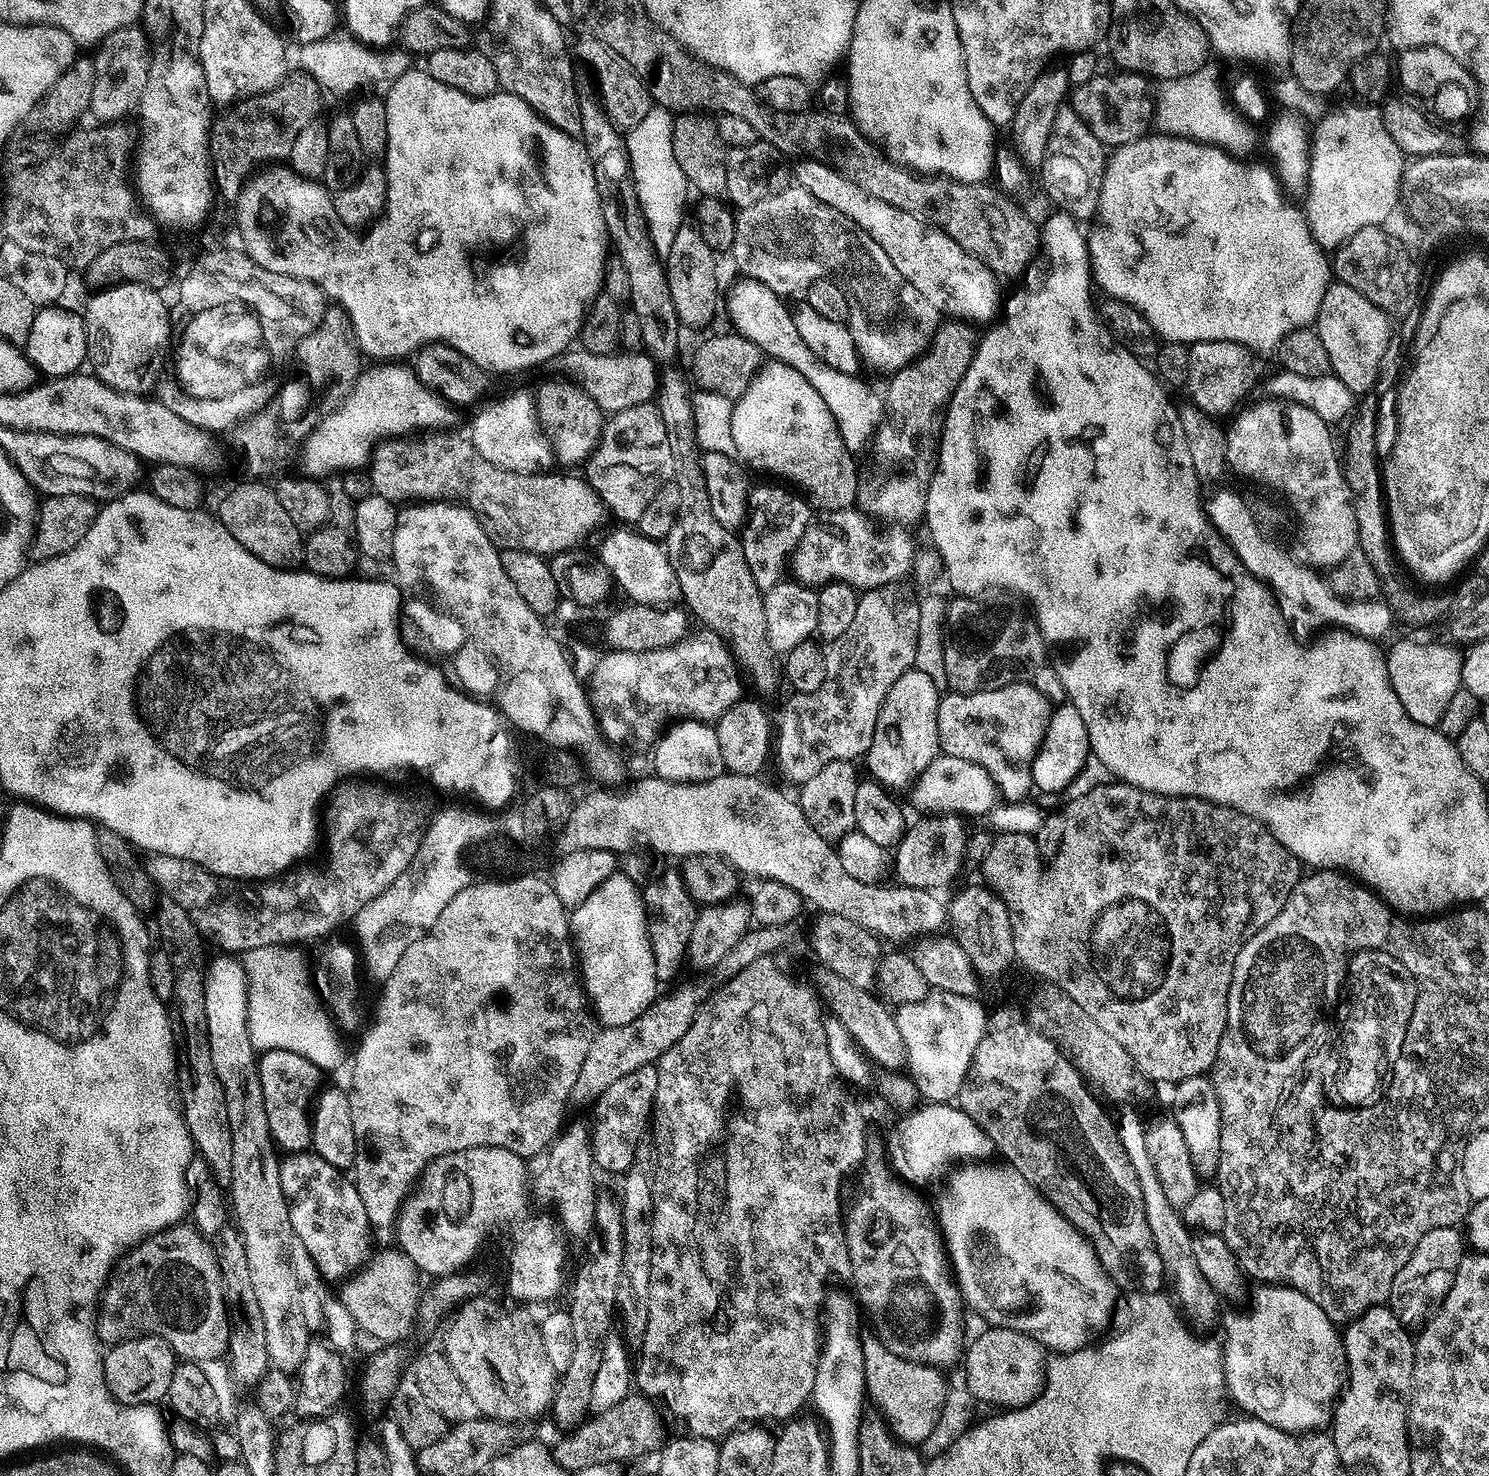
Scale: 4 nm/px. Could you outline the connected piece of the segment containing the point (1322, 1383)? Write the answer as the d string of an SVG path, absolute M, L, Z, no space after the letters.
M1260 1286L1256 1292L1256 1308L1249 1312L1242 1312L1238 1316L1228 1316L1224 1320L1224 1344L1222 1343L1222 1355L1224 1357L1224 1387L1227 1395L1232 1395L1232 1400L1241 1408L1241 1413L1247 1414L1253 1420L1261 1420L1270 1426L1274 1426L1283 1432L1294 1432L1297 1434L1312 1434L1331 1421L1334 1413L1334 1405L1342 1392L1342 1369L1344 1363L1344 1342L1337 1325L1332 1323L1329 1316L1322 1312L1306 1294L1302 1294L1297 1288L1287 1286Z

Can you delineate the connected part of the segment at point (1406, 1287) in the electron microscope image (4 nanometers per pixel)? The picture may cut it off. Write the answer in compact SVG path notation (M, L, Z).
M1459 1227L1430 1230L1430 1234L1426 1234L1426 1238L1418 1242L1418 1246L1414 1246L1414 1254L1410 1254L1410 1262L1406 1262L1402 1270L1398 1270L1392 1283L1390 1307L1399 1317L1402 1325L1411 1326L1410 1324L1415 1320L1423 1321L1433 1305L1443 1300L1454 1282L1458 1266L1465 1255L1466 1240Z

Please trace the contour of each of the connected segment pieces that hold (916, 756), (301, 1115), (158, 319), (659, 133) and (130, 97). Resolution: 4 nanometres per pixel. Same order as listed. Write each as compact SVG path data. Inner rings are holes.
M914 666L903 672L890 686L886 698L882 702L882 710L878 710L878 722L874 726L874 738L866 753L868 768L877 781L904 780L913 777L921 771L925 764L940 752L940 739L938 738L938 706L940 705L941 689L926 678Z
M270 1050L259 1057L258 1067L260 1081L262 1082L262 1102L266 1102L266 1118L270 1122L272 1139L281 1149L299 1151L306 1144L306 1133L310 1128L310 1109L314 1104L314 1097L321 1091L320 1077L322 1071L308 1058L300 1054L291 1053L289 1050Z
M116 284L113 288L101 288L91 293L88 305L82 308L86 338L88 339L87 363L91 371L106 386L119 392L129 392L131 396L144 396L160 380L164 368L164 355L169 355L170 341L173 339L173 317L170 308L164 305L159 291L141 284Z
M654 106L638 126L627 129L628 157L634 190L638 194L638 202L642 206L642 214L646 218L646 226L650 230L650 238L661 253L670 250L670 242L674 242L674 234L685 223L684 203L690 195L690 187L686 175L674 158L671 135L674 133L673 113L667 108Z
M140 26L114 30L95 49L92 60L94 88L90 94L90 112L100 122L120 122L127 112L135 113L140 107L142 90L146 90L150 41Z

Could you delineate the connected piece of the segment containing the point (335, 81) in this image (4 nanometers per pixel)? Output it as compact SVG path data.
M334 30L318 40L305 43L287 43L283 53L290 70L298 67L307 70L318 81L321 88L336 94L352 91L359 86L361 80L366 84L372 81L382 82L385 85L392 84L402 74L410 72L415 67L415 57L408 49L394 46L390 49L373 50L369 45L360 43L352 33L346 30L341 32Z

